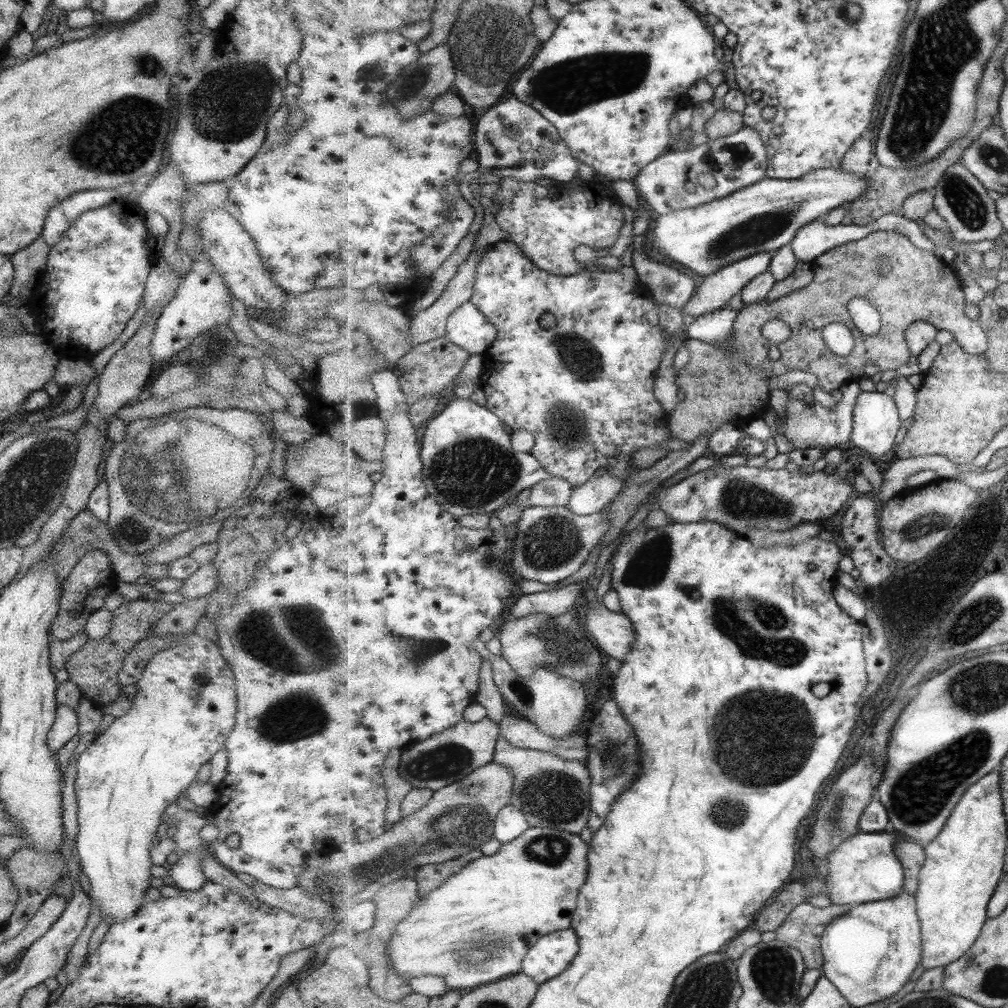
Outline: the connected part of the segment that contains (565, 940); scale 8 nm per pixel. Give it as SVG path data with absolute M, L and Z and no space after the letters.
M574 928L548 934L538 943L528 954L523 972L533 976L541 985L564 974L581 952L580 935Z

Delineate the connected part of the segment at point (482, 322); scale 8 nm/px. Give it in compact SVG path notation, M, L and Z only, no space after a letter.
M472 301L466 302L449 320L449 340L474 355L486 355L498 340L498 328Z

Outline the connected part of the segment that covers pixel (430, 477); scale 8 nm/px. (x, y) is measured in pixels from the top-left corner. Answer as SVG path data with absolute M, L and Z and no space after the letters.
M472 398L452 401L442 414L427 425L422 442L422 458L425 463L425 475L428 488L438 502L444 502L448 510L456 516L466 514L495 514L500 508L510 506L516 498L544 480L555 478L536 455L531 452L516 452L512 446L512 434L504 430L503 419L490 408L482 407Z

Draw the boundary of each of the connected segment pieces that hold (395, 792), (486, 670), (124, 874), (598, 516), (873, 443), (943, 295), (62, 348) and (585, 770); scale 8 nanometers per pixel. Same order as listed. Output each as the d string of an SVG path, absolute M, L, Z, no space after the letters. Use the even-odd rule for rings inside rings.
M394 748L387 758L386 768L384 768L384 777L386 777L386 786L388 787L388 800L390 805L387 811L388 823L393 826L405 819L403 814L403 805L406 797L415 789L415 786L404 779L400 774L404 748Z
M491 657L484 659L484 666L480 668L480 694L476 694L476 701L486 708L487 717L502 723L505 716L506 704L502 692L494 680L494 662Z
M186 632L174 639L172 647L156 651L130 693L132 705L128 712L116 717L80 755L74 786L80 828L76 848L82 871L90 879L91 902L99 906L101 921L107 921L109 928L147 902L146 893L153 877L150 868L154 865L150 852L156 845L157 829L165 820L165 809L196 780L202 764L225 748L226 739L236 726L234 671L217 643L194 632Z
M528 506L518 522L518 534L513 540L511 551L511 565L522 579L546 584L562 582L586 564L592 550L598 547L608 530L610 519L606 511L580 516L569 506Z
M878 391L864 392L858 400L855 414L851 446L857 445L874 458L882 458L896 450L903 420L894 398Z
M878 230L864 238L864 240L850 242L838 248L832 248L830 252L822 254L815 260L812 269L815 272L814 280L807 286L771 302L754 303L746 305L740 311L737 318L735 336L728 347L718 347L706 342L691 339L687 342L692 361L686 370L678 372L678 384L681 392L686 395L678 409L671 415L670 426L674 432L674 439L685 440L694 443L702 437L710 437L722 424L734 423L740 428L755 419L760 419L763 414L771 408L770 405L770 379L775 376L786 374L795 370L805 371L817 375L819 386L828 393L834 390L850 388L853 381L859 381L867 374L869 363L875 363L882 371L895 370L908 365L913 355L907 340L907 331L912 324L918 321L928 321L940 330L953 332L958 342L963 344L969 354L985 355L990 349L990 338L988 332L982 327L980 320L972 320L966 314L966 294L959 274L953 265L942 260L934 251L920 248L912 242L908 235L896 230ZM880 258L891 261L892 270L884 275L880 272ZM855 298L868 298L883 316L883 330L876 336L865 334L857 325L850 304ZM772 319L782 319L794 330L794 335L787 342L778 345L781 352L779 360L770 360L770 341L764 336L764 326ZM834 323L846 324L853 334L857 343L856 349L850 356L843 358L835 354L828 347L825 331Z
M116 200L107 205L96 207L92 210L86 210L76 218L76 221L64 231L64 235L60 237L60 241L50 249L48 260L44 268L42 279L40 280L40 294L42 294L42 304L38 307L42 314L38 315L38 327L41 329L44 338L50 345L54 346L55 352L60 359L90 361L93 356L100 350L112 345L117 340L122 331L126 328L128 320L134 316L134 312L138 310L140 302L144 296L145 282L148 278L150 270L155 262L155 255L148 245L148 227L146 227L146 212L136 203L128 200Z
M502 732L495 762L508 766L516 776L512 805L525 812L531 827L562 829L578 835L589 828L593 814L594 778L586 762L568 760L554 753L518 748Z

